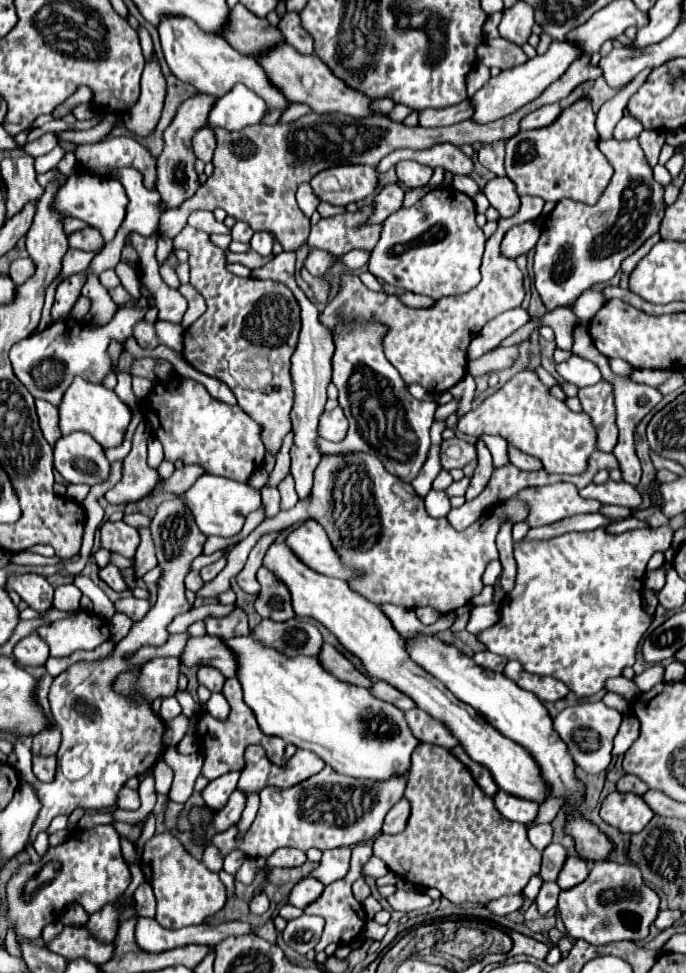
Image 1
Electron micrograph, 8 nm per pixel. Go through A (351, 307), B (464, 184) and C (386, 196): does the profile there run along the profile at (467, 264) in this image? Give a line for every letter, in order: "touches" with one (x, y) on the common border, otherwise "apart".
A: touches (474, 285)
B: touches (462, 192)
C: touches (391, 214)

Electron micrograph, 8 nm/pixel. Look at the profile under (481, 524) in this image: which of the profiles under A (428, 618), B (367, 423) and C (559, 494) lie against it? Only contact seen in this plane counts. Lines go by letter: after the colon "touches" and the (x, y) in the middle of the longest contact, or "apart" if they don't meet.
A: touches (430, 607)
B: touches (381, 463)
C: touches (526, 504)

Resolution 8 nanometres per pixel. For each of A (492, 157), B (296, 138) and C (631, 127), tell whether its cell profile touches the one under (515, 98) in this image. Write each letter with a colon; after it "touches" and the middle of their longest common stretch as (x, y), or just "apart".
A: apart
B: touches (526, 103)
C: apart

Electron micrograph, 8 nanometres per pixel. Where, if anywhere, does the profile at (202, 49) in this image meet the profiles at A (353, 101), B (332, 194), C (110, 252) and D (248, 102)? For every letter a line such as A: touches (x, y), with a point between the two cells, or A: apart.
A: touches (271, 82)
B: apart
C: apart
D: touches (249, 89)

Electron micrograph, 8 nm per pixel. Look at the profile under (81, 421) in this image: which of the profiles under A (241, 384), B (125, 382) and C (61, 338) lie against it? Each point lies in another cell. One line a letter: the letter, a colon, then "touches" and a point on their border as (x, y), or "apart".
A: apart
B: touches (122, 399)
C: touches (71, 384)

